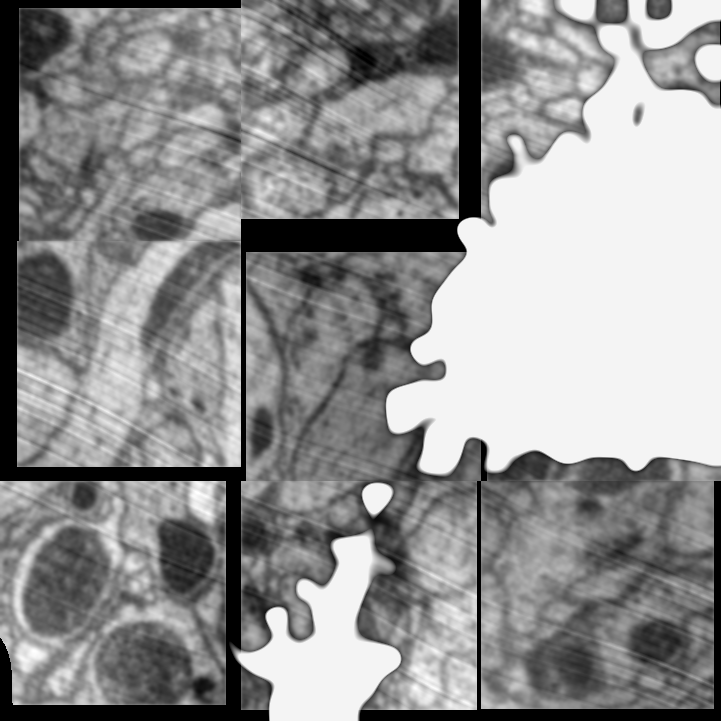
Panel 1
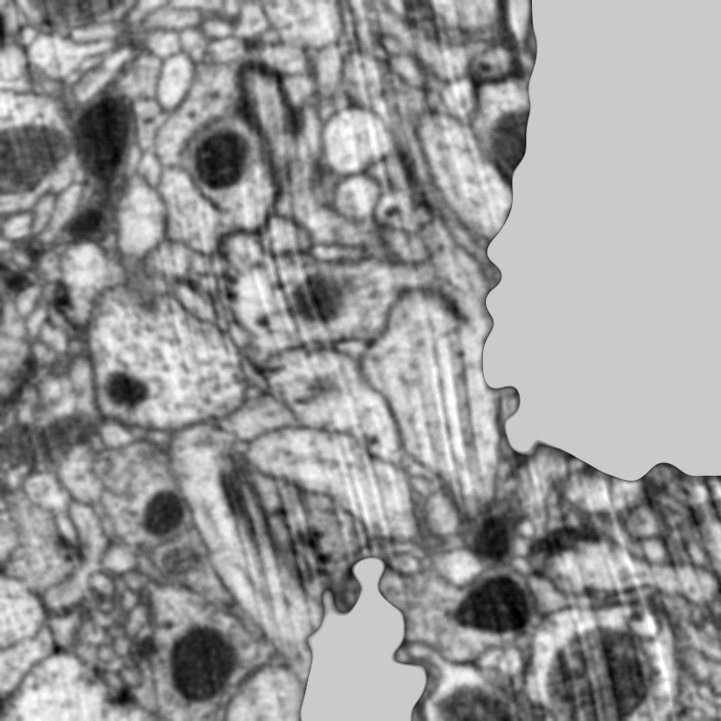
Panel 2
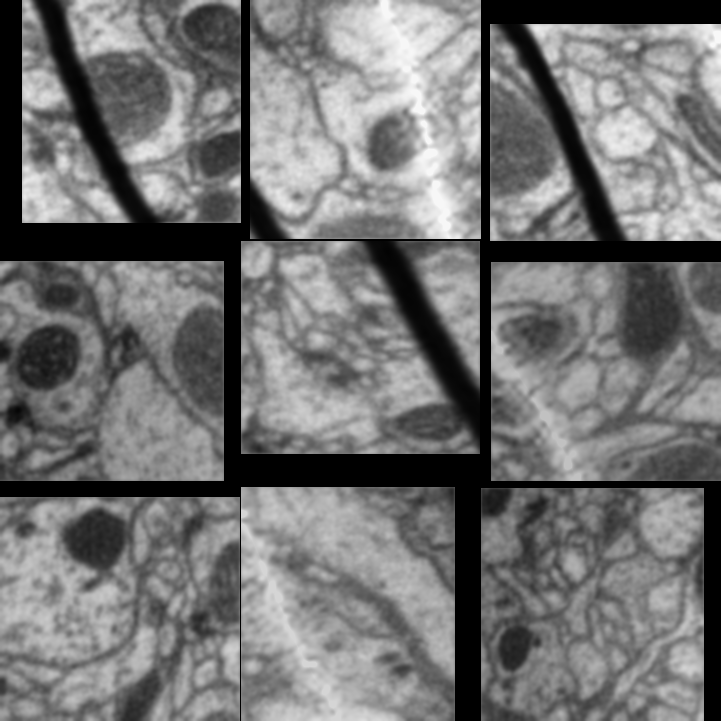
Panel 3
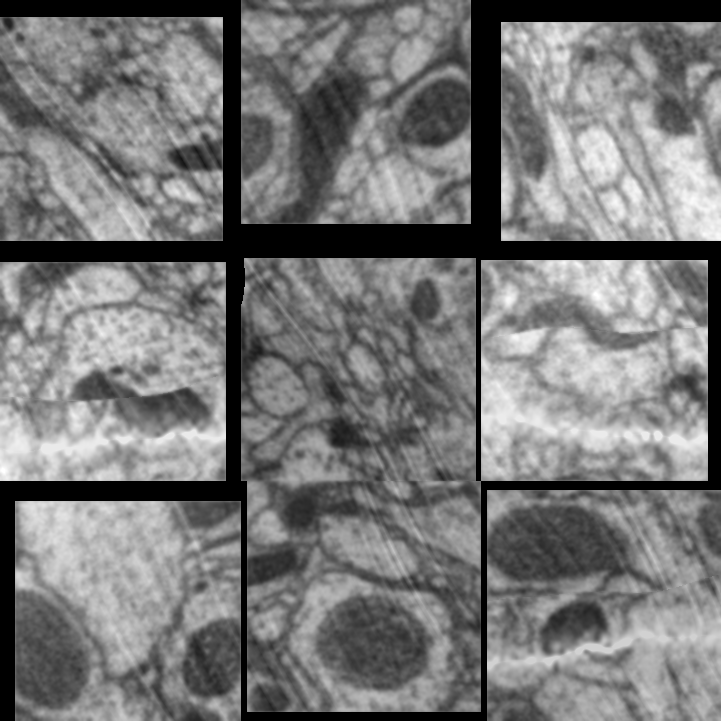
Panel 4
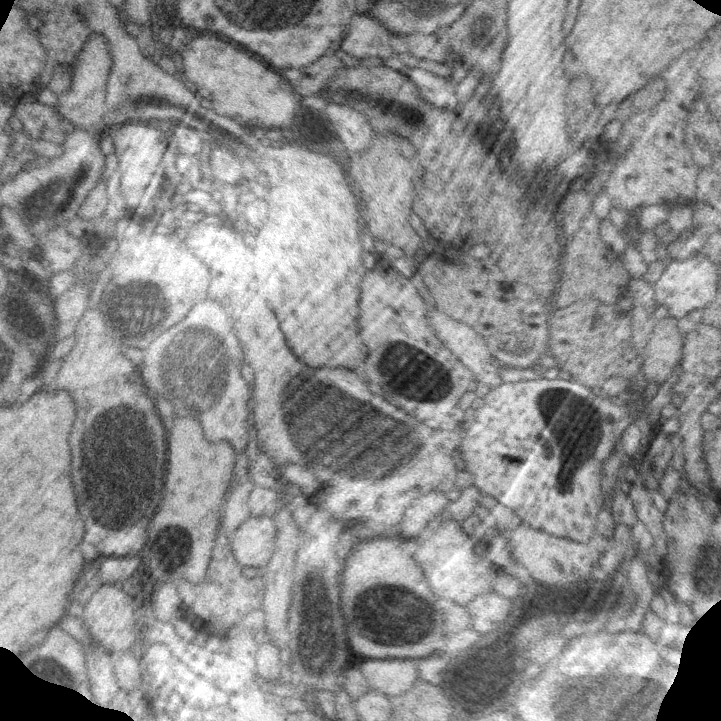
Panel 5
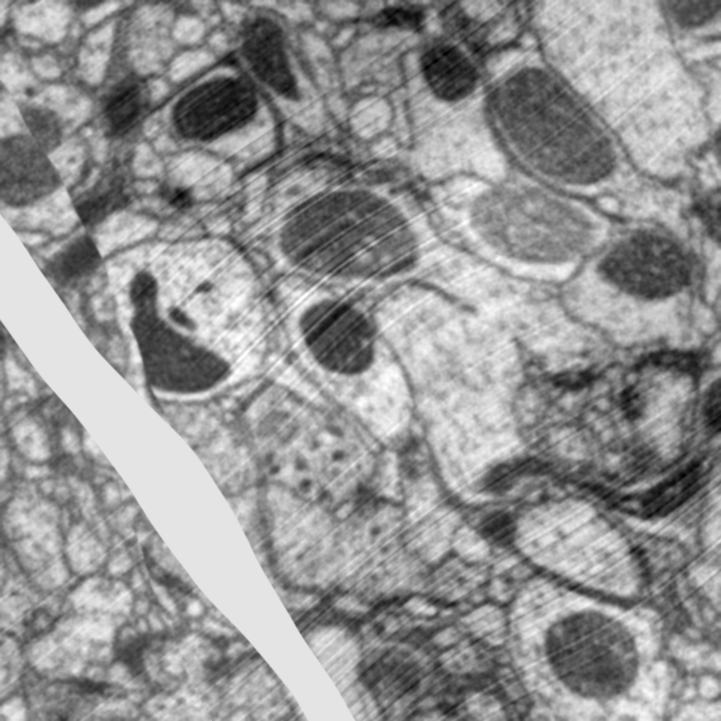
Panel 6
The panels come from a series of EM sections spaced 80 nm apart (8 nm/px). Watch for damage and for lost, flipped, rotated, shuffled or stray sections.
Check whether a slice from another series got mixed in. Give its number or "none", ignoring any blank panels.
none

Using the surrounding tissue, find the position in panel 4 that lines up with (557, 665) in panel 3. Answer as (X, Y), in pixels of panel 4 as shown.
(375, 273)

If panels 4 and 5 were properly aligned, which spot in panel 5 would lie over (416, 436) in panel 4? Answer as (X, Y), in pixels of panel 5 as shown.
(673, 201)

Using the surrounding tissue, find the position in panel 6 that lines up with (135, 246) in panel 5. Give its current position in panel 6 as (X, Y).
(674, 328)

